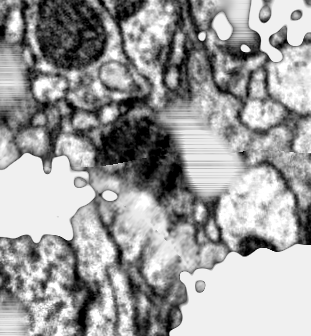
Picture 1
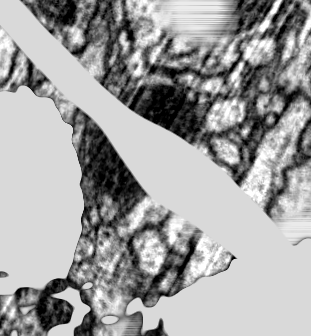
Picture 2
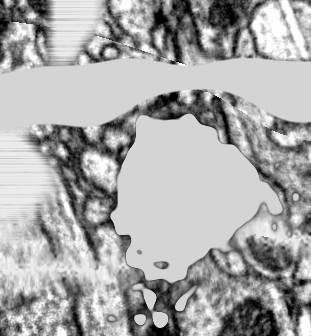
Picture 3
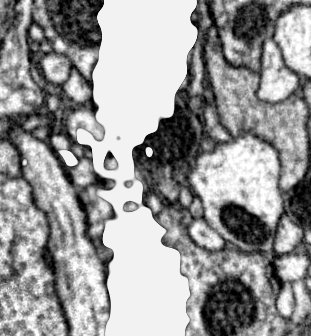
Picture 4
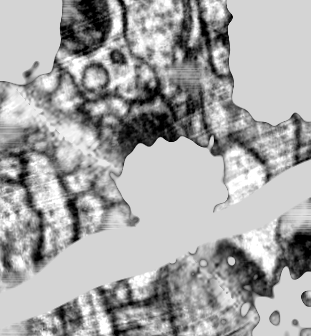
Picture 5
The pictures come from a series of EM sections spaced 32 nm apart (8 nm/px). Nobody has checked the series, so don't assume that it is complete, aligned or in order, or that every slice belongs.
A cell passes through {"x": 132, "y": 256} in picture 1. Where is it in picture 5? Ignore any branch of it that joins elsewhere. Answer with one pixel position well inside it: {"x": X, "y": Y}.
{"x": 91, "y": 209}

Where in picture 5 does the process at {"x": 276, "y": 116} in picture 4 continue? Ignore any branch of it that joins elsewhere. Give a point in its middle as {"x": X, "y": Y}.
{"x": 274, "y": 138}

